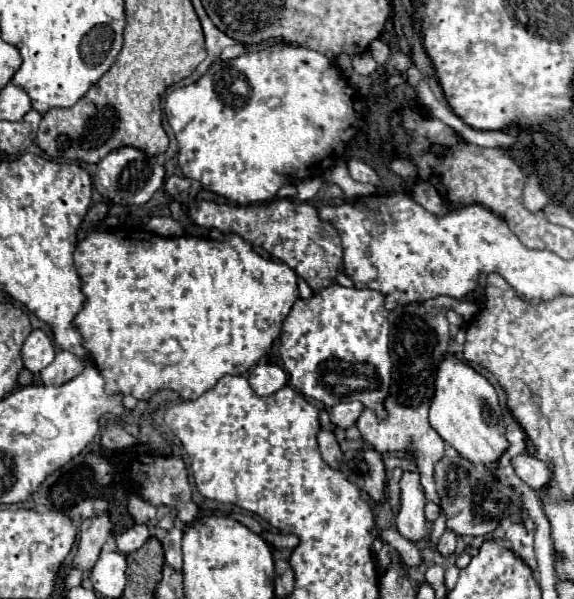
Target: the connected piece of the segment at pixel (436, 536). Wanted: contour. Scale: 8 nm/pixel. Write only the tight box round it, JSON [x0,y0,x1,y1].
[429,513,446,545]

